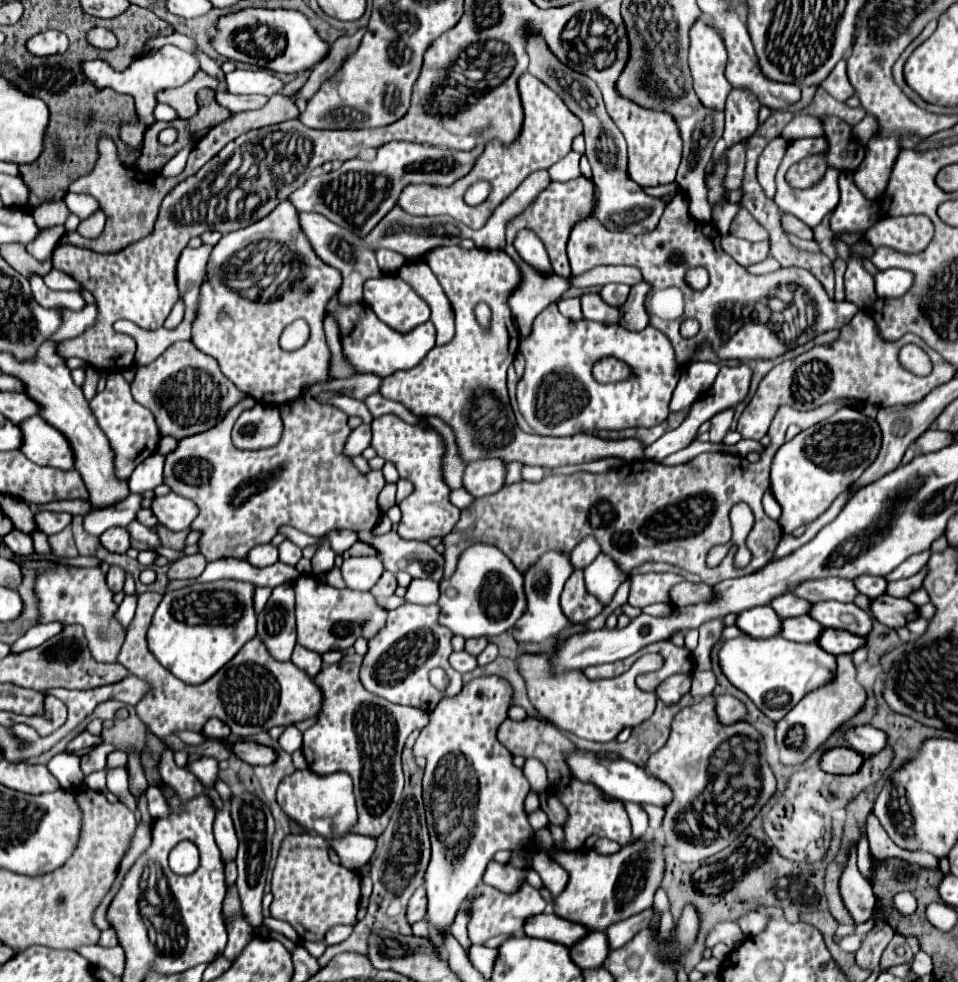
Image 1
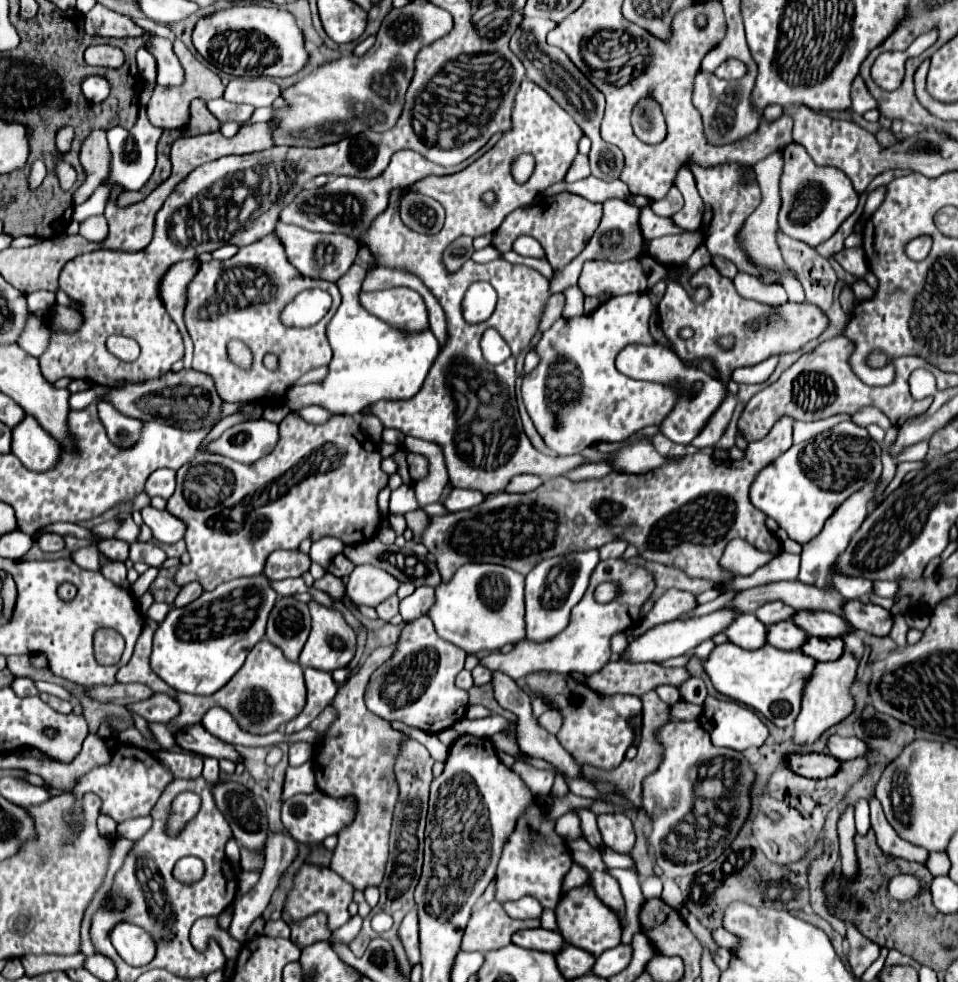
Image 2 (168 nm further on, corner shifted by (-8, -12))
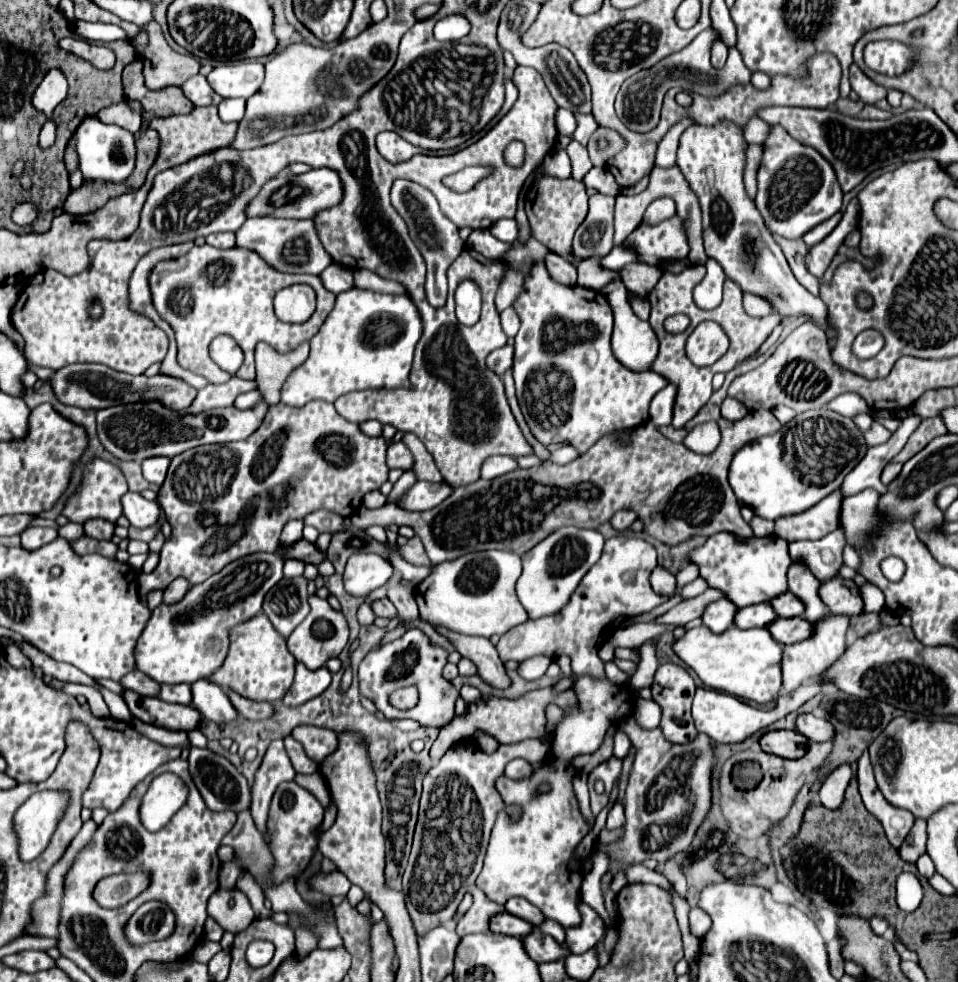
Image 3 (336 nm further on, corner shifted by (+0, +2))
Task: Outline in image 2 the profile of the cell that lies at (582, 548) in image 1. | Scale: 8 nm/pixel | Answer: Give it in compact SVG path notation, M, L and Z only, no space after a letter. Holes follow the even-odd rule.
M613 540L613 542L605 544L605 546L601 546L601 548L599 548L601 560L607 560L607 558L621 558L623 552L625 552L625 548L627 548L627 542L623 542L623 540Z

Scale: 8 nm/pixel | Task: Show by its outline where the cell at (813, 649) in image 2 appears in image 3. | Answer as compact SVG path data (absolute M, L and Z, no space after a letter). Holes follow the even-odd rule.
M779 618L775 624L771 624L769 632L779 644L795 644L811 638L815 624L805 618Z

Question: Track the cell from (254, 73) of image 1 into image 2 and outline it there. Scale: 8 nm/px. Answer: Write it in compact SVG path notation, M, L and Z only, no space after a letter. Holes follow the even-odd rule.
M242 76L235 77L227 84L223 98L235 104L249 104L253 108L271 106L275 98L279 98L281 90L271 77Z

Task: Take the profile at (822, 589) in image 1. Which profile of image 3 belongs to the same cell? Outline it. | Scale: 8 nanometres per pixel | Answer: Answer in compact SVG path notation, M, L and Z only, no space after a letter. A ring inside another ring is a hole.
M709 588L709 590L705 590L703 594L699 594L699 596L691 598L691 600L683 600L683 602L677 604L675 608L671 608L671 610L665 612L663 616L659 616L657 622L679 624L679 626L683 626L683 624L687 624L687 622L691 622L691 620L703 616L705 608L707 608L711 602L721 600L721 598L725 598L725 594L723 594L721 590Z

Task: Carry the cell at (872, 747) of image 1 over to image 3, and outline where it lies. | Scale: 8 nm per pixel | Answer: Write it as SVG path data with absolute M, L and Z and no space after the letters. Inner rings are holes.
M801 714L797 718L797 732L801 732L811 742L827 742L835 738L835 728L815 714Z

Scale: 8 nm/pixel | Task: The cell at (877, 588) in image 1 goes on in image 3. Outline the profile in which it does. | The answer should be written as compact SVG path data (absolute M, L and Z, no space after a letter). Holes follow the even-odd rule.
M839 524L837 530L827 534L821 540L815 542L791 542L789 544L789 554L793 560L807 560L807 566L811 572L821 580L827 582L839 574L839 568L843 566L843 548L845 548L845 532L843 526Z

